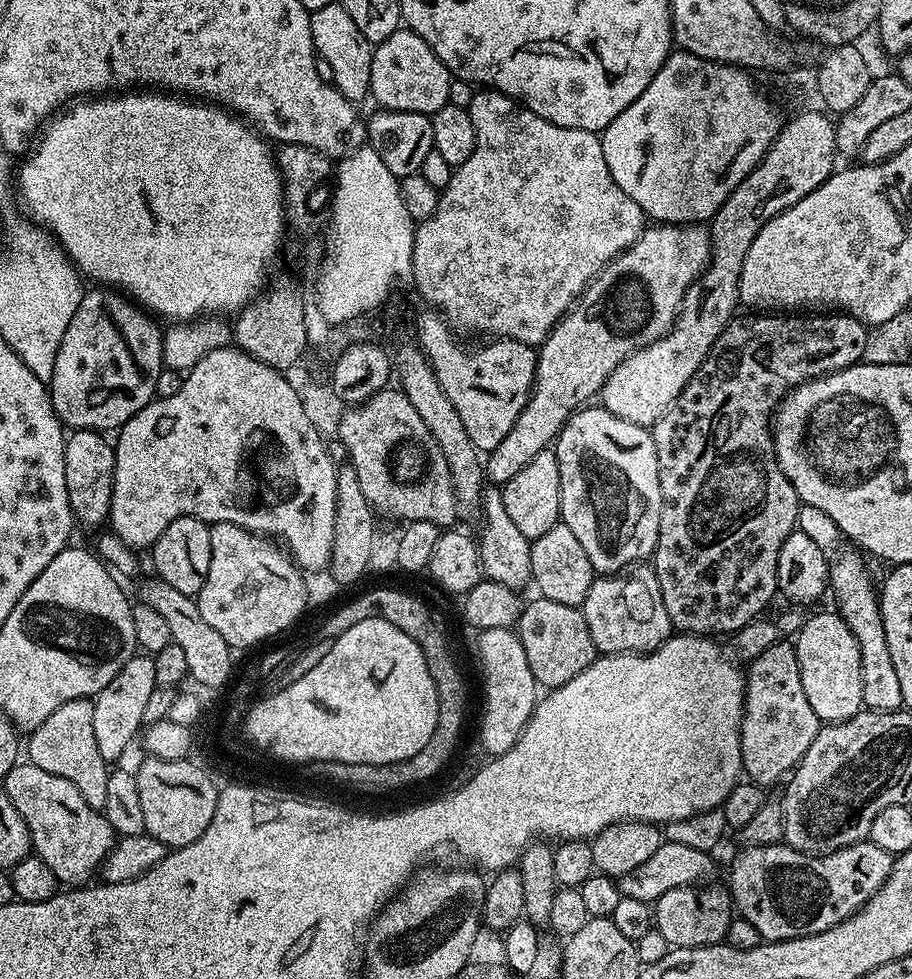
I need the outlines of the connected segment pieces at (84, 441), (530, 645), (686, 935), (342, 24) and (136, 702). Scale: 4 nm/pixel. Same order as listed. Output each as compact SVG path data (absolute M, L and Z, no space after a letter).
M89 428L73 431L64 441L64 473L66 474L66 494L70 498L72 514L77 525L85 524L96 528L105 523L112 505L114 486L115 447L107 435L92 432Z
M543 598L527 601L520 611L518 635L522 642L522 650L526 650L526 662L530 662L530 670L534 674L537 685L541 689L551 690L570 682L570 678L578 678L586 666L590 666L598 653L590 638L590 626L586 626L586 618L580 608L562 606L562 602L550 602Z
M693 886L691 888L679 888L678 890L666 890L662 898L658 898L654 905L654 926L666 938L666 942L672 948L710 948L719 945L727 937L728 927L734 919L734 905L732 894L727 887L704 888L708 886Z
M329 2L322 10L310 14L310 34L319 59L326 61L334 78L332 85L340 91L342 98L353 102L368 100L370 96L370 62L374 45L358 30L354 18L338 2Z
M137 654L128 659L126 666L122 666L122 670L118 670L118 674L114 674L114 678L110 678L108 685L92 700L94 738L98 742L98 754L102 754L104 760L115 762L131 746L132 739L137 739L144 724L146 702L157 686L153 657Z

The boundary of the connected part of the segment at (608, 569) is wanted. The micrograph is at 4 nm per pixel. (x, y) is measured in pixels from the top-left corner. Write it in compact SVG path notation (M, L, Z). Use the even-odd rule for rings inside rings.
M585 406L579 412L575 412L568 423L560 431L559 436L554 441L554 451L558 458L558 482L560 483L560 520L578 537L578 543L582 545L582 550L586 550L586 558L590 558L590 566L596 574L615 574L647 561L656 550L658 542L658 530L660 529L660 515L662 514L662 490L658 482L658 454L654 450L654 438L651 431L634 422L626 422L626 418L618 418L610 414L602 406Z

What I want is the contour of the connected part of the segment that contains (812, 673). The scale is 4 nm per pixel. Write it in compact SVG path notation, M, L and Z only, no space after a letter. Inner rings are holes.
M831 611L814 613L801 626L794 647L798 654L798 670L802 670L802 690L806 690L806 699L814 714L818 714L822 722L841 724L864 708L862 657L857 639L850 634L850 626L846 626L839 611Z

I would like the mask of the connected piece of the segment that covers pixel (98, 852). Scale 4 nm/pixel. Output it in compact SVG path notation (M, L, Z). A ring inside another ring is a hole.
M17 762L2 777L2 790L14 802L18 814L22 814L22 822L26 822L28 833L32 839L32 852L54 870L54 874L64 886L84 886L99 873L100 865L104 863L106 854L112 849L118 837L113 832L110 822L103 811L92 808L82 794L78 794L78 786L74 782L66 782L66 778L58 778L58 774L50 774L31 762Z

